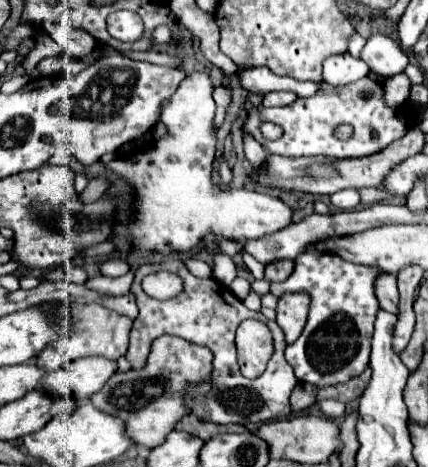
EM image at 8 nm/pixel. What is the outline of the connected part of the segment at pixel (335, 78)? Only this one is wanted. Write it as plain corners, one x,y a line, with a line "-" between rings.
350,53
332,55
324,61
324,81
330,85
346,85
364,75
368,75
366,63
352,57

